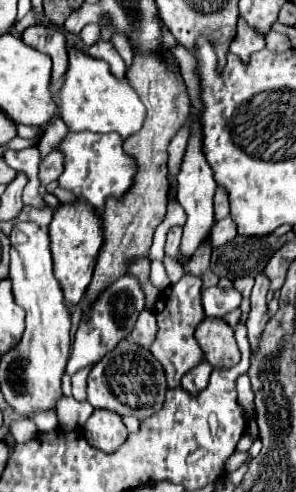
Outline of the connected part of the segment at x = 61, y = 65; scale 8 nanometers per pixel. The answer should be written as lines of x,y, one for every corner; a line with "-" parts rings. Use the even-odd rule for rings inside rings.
33,25
23,31
21,35
23,43
47,53
53,59
53,71
51,71
51,87
59,85
63,81
63,75
67,71
67,49
65,49
65,37
63,33
55,31
53,27
-
65,49
65,51
63,51

